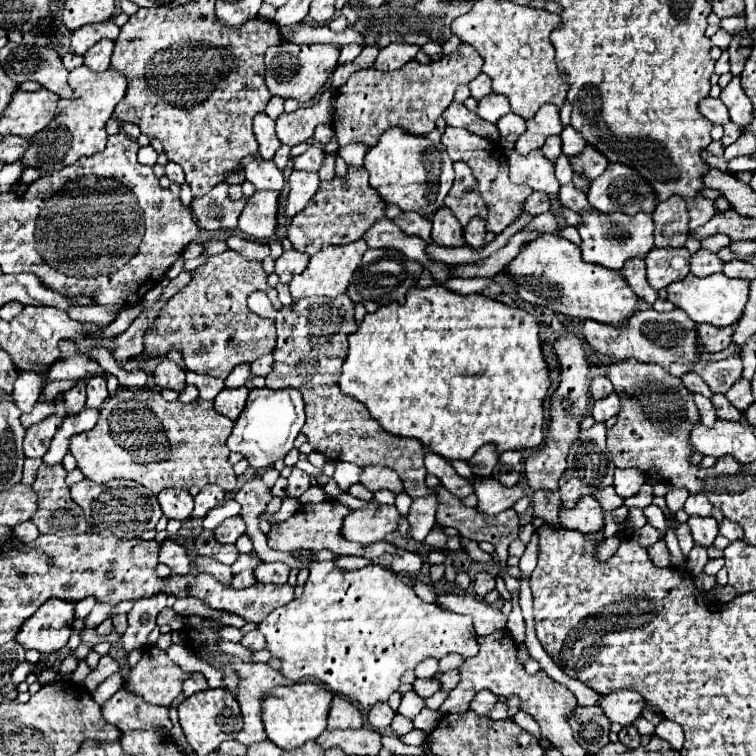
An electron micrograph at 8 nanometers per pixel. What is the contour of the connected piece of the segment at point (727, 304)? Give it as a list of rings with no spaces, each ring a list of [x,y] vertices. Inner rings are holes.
[[[690,273],[686,279],[668,285],[668,301],[674,303],[678,309],[686,311],[688,317],[696,323],[710,323],[716,327],[726,327],[726,325],[736,323],[742,317],[744,305],[748,299],[748,287],[750,287],[748,281],[730,279],[724,273],[714,273],[706,279],[700,279]]]

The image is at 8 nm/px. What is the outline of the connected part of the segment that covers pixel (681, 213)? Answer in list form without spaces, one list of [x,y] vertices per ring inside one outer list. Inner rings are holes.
[[[672,195],[666,201],[660,201],[652,213],[656,231],[656,247],[682,247],[688,237],[688,207],[686,199]]]

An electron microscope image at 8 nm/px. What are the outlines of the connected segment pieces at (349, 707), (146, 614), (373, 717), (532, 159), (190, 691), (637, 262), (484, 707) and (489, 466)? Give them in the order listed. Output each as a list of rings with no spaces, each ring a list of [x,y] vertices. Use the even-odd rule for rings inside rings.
[[[334,695],[330,705],[328,729],[358,729],[364,725],[364,717],[356,705],[346,701],[342,695]]]
[[[156,593],[152,597],[142,597],[134,603],[128,613],[128,629],[122,635],[124,651],[144,649],[148,645],[148,635],[156,627],[156,615],[166,607],[166,593]]]
[[[378,703],[378,705],[374,705],[374,707],[370,709],[370,713],[368,713],[368,723],[372,725],[372,729],[382,731],[382,729],[386,729],[386,727],[392,723],[392,717],[394,717],[392,707],[390,707],[388,703]]]
[[[514,149],[506,155],[510,165],[510,181],[516,185],[528,185],[534,191],[544,191],[548,195],[558,195],[560,183],[554,175],[554,163],[548,161],[540,149],[528,155],[520,155]]]
[[[192,673],[186,681],[184,681],[184,695],[190,697],[198,691],[204,691],[208,689],[208,683],[206,683],[206,677],[202,673]]]
[[[636,255],[632,259],[628,259],[624,263],[622,269],[618,269],[618,273],[622,273],[622,277],[626,279],[626,283],[632,287],[632,291],[642,297],[648,305],[652,305],[658,299],[658,293],[648,285],[646,279],[646,265],[644,265],[644,257]]]
[[[480,691],[480,693],[476,693],[474,701],[470,703],[470,709],[472,709],[476,715],[486,717],[496,703],[498,703],[498,697],[496,697],[494,693],[490,693],[490,691]]]
[[[484,445],[482,449],[478,449],[478,453],[474,453],[474,457],[468,461],[468,465],[474,475],[488,477],[488,475],[492,475],[498,459],[500,459],[500,453],[498,453],[496,445]]]

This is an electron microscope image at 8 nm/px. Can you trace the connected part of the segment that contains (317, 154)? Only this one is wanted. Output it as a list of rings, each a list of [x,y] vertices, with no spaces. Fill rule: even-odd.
[[[316,145],[308,147],[306,153],[298,155],[292,159],[292,165],[294,169],[306,169],[306,171],[318,171],[320,165],[322,165],[322,159],[324,159],[324,151]]]

